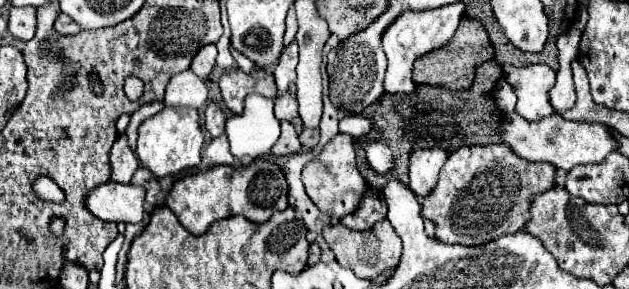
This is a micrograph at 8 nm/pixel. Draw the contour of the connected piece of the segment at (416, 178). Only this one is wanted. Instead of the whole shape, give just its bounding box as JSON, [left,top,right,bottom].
[409,150,447,198]

